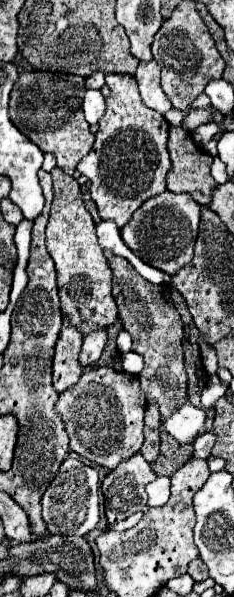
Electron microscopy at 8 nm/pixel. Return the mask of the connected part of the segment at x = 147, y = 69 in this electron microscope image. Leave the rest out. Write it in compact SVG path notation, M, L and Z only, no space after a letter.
M155 60L139 62L135 78L139 82L141 98L149 108L159 114L165 114L172 108L169 98L165 98L165 92L161 88L161 66L157 66Z

